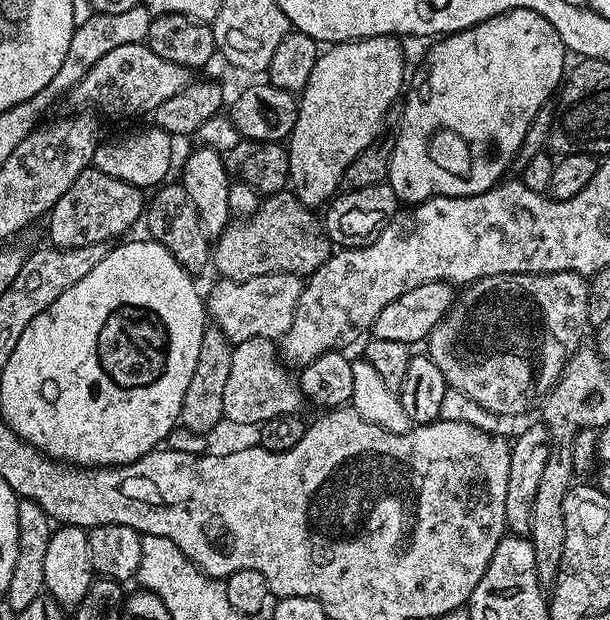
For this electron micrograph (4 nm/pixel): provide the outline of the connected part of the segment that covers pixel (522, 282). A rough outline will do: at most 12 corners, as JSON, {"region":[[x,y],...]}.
{"region":[[588,279],[473,281],[430,330],[446,385],[499,417],[582,347]]}

